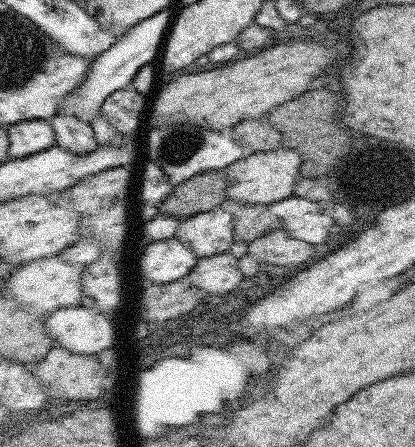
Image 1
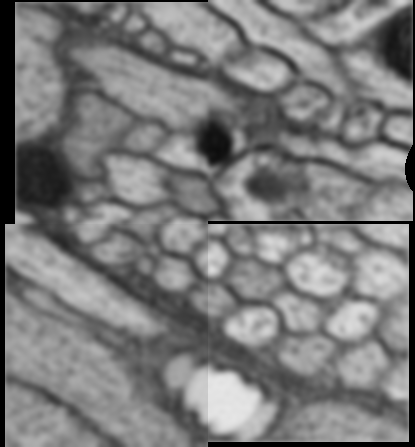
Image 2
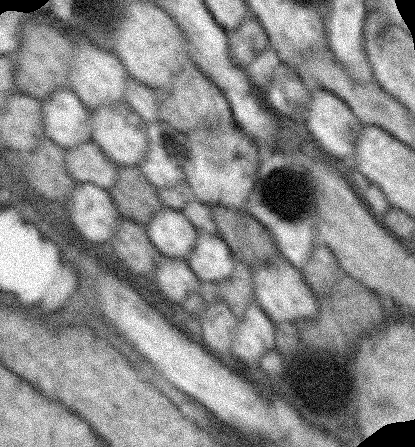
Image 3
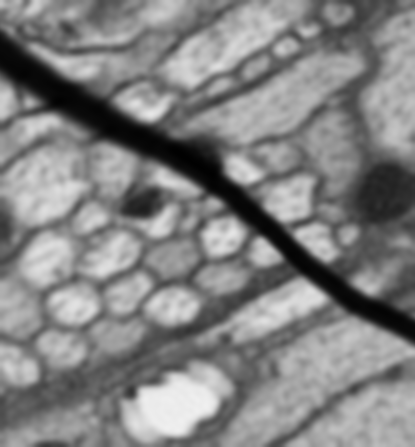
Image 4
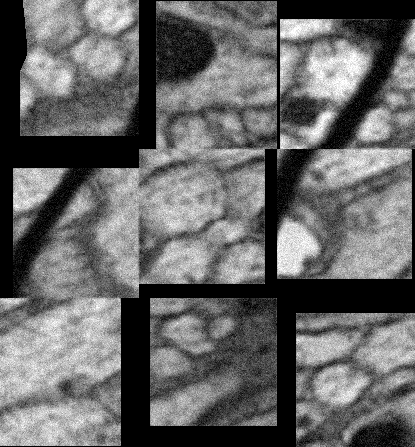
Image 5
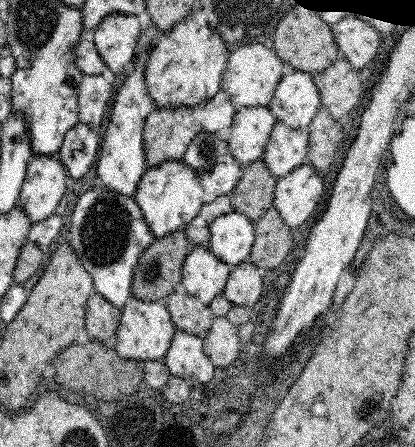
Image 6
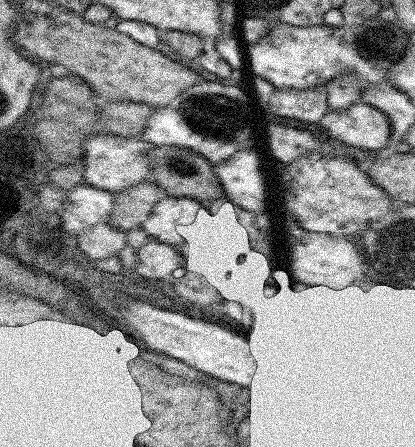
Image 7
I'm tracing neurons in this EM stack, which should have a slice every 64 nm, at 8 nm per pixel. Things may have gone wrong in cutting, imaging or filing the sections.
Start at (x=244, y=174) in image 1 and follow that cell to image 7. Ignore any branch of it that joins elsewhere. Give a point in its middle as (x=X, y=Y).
(x=113, y=163)

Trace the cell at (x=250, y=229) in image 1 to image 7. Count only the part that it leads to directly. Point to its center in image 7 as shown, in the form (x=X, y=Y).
(x=129, y=205)

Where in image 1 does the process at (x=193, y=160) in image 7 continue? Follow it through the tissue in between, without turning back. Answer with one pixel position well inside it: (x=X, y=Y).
(x=200, y=195)

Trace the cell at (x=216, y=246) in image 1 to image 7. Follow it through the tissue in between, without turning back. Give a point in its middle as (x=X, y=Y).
(x=169, y=218)

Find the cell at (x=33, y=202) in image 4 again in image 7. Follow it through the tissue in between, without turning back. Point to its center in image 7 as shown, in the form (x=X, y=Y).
(x=323, y=190)

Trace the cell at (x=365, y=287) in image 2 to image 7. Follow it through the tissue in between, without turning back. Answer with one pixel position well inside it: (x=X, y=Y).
(x=327, y=261)

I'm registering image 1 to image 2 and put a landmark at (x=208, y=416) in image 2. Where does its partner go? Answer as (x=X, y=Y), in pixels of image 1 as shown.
(x=166, y=417)

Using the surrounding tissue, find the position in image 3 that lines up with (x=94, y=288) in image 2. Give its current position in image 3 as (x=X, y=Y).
(x=186, y=355)

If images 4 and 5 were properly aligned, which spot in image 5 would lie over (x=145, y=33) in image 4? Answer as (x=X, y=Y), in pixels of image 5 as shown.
(x=336, y=320)

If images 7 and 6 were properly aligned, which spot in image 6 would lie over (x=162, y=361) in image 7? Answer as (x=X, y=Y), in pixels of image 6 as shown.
(x=343, y=289)

